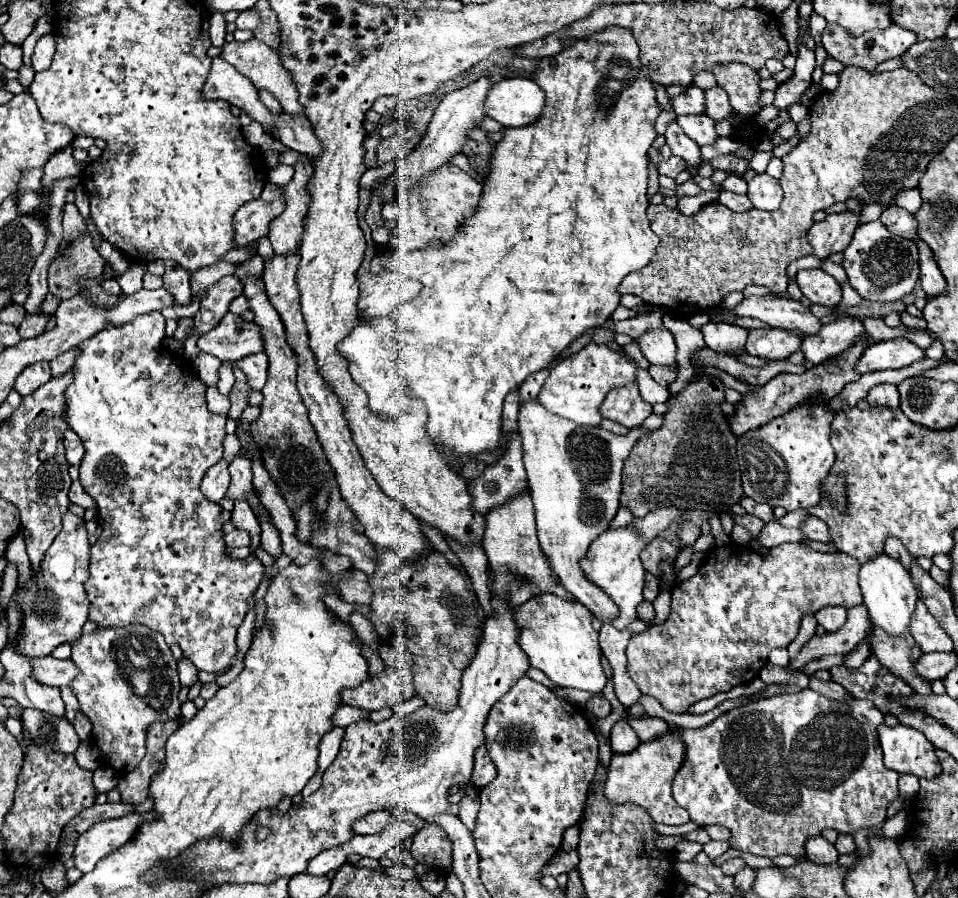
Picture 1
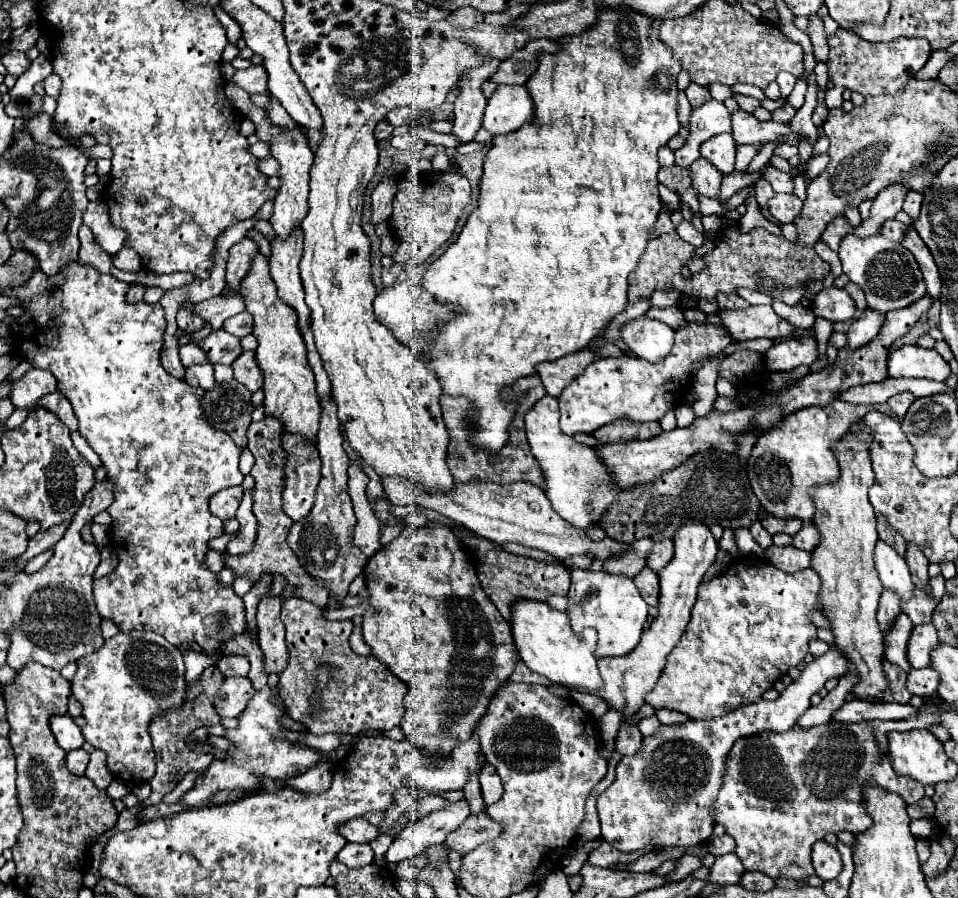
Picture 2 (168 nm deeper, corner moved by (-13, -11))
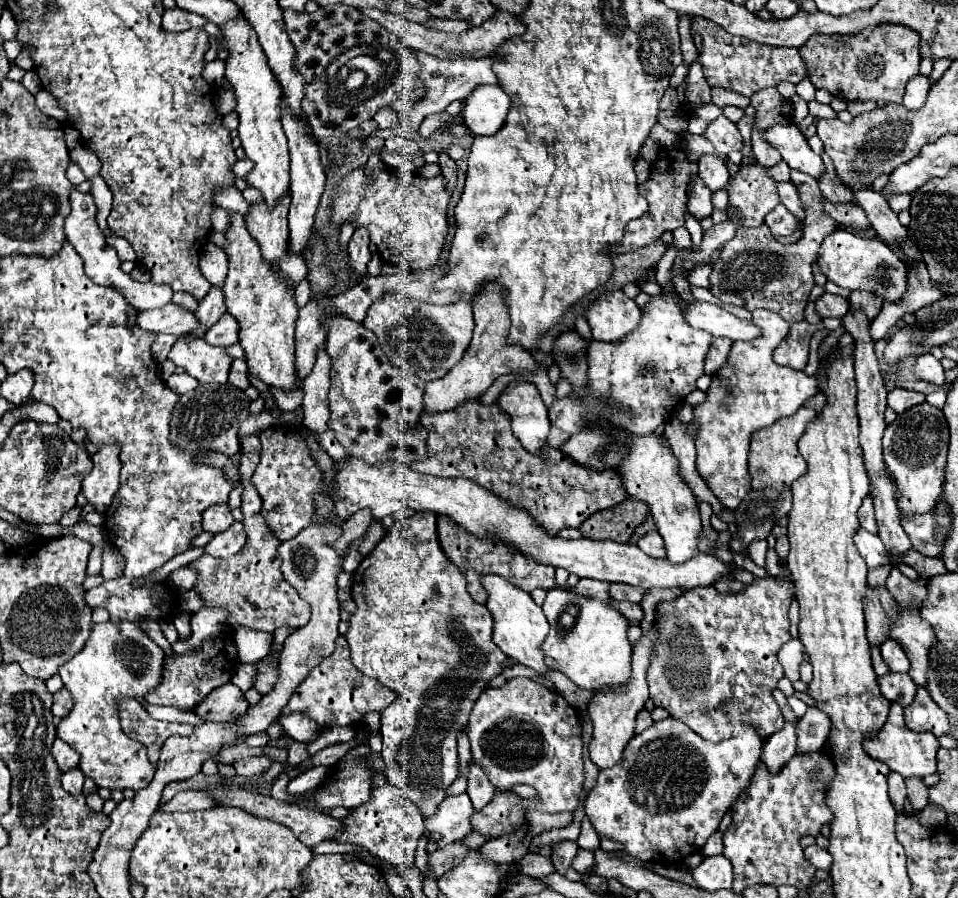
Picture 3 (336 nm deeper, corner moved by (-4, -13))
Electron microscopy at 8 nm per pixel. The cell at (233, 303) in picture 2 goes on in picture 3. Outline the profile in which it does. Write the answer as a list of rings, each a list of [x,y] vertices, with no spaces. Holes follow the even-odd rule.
[[[167,303],[165,307],[159,307],[159,309],[141,311],[137,315],[137,325],[141,325],[141,329],[147,329],[147,331],[173,333],[173,335],[189,333],[203,327],[203,323],[195,317],[193,311],[183,309],[175,303]]]

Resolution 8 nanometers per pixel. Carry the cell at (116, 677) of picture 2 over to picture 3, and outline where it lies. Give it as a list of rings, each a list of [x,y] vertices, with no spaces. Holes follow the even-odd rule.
[[[121,623],[93,625],[85,649],[61,665],[59,675],[73,697],[73,709],[57,725],[57,737],[69,743],[79,755],[79,769],[89,775],[97,787],[107,789],[145,789],[155,773],[147,759],[147,749],[129,739],[121,729],[119,701],[145,697],[163,679],[165,653],[137,625]]]

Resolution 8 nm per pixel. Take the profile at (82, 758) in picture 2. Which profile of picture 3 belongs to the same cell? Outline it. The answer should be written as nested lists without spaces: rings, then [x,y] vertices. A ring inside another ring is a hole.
[[[79,767],[75,769],[69,769],[61,775],[61,785],[67,793],[73,793],[73,795],[79,795],[83,791],[83,773]]]

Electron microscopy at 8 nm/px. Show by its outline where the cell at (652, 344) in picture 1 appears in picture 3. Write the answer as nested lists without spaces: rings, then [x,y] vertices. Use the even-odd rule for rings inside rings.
[[[613,291],[587,309],[587,323],[595,341],[619,343],[639,327],[641,309],[623,291]]]

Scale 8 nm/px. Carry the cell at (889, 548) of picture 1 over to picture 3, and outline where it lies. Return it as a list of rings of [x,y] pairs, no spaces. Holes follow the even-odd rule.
[[[867,495],[861,509],[859,509],[859,521],[861,527],[873,535],[877,535],[877,523],[875,523],[875,509],[873,509],[873,499]]]

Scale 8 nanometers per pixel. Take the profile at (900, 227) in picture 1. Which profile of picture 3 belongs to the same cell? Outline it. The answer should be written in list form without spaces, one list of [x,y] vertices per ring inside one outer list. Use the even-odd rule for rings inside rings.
[[[855,201],[845,203],[845,205],[833,205],[827,203],[829,215],[839,223],[839,225],[849,225],[855,231],[873,231],[871,221],[867,219],[867,213],[863,211],[863,207]]]

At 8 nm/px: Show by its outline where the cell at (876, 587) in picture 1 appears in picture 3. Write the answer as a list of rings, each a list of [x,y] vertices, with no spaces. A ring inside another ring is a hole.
[[[859,529],[857,537],[855,537],[855,545],[857,545],[859,555],[865,559],[869,569],[879,569],[879,567],[891,565],[887,549],[877,535],[865,533],[865,529]]]

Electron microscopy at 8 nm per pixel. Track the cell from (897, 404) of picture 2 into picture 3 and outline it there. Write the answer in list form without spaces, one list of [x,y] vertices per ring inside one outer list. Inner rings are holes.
[[[893,389],[887,395],[887,405],[895,411],[895,413],[903,413],[905,409],[911,409],[913,405],[919,405],[925,401],[923,393],[915,393],[915,391],[905,391],[905,389]]]

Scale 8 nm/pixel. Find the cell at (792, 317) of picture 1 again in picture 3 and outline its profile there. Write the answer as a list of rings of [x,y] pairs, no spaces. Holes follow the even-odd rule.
[[[689,303],[683,313],[689,325],[705,329],[707,333],[713,333],[713,337],[727,337],[731,341],[751,341],[761,337],[761,327],[757,327],[753,321],[739,319],[711,303]]]

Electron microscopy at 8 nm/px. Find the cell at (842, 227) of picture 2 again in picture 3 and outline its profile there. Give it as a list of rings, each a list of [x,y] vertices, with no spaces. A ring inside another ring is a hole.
[[[791,169],[791,183],[797,187],[797,193],[805,211],[803,237],[797,243],[781,245],[775,241],[767,225],[759,225],[759,227],[739,225],[735,231],[735,237],[727,241],[725,247],[721,249],[721,257],[713,265],[713,273],[709,279],[711,279],[711,293],[717,295],[719,301],[733,303],[749,311],[759,307],[771,309],[793,323],[793,321],[805,319],[805,307],[807,307],[811,289],[815,287],[811,263],[817,259],[823,239],[837,229],[837,221],[833,221],[833,217],[827,215],[825,211],[827,199],[821,193],[815,177],[801,173],[797,169]]]

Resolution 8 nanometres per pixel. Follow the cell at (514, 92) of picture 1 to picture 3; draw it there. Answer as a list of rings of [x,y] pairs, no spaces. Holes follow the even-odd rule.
[[[479,85],[465,101],[465,125],[473,135],[497,133],[509,113],[511,99],[499,85]]]

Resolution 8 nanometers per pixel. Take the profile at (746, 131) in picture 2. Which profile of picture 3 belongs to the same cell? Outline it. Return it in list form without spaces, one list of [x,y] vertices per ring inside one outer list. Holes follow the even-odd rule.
[[[787,123],[787,125],[773,125],[769,129],[763,129],[763,139],[773,145],[783,161],[791,167],[791,169],[797,169],[797,171],[803,171],[807,175],[813,175],[813,177],[821,177],[823,173],[823,161],[821,157],[817,157],[807,139],[803,137],[803,133],[799,131],[799,127],[795,123]]]

